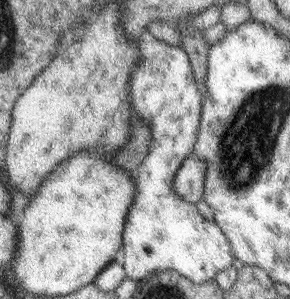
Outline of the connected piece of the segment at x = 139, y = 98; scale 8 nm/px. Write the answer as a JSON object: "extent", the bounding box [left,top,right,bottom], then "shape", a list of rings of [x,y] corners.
{"extent":[119,29,235,283],"shape":[[[148,29],[142,31],[136,43],[138,63],[129,78],[129,105],[133,114],[149,124],[151,144],[147,157],[143,158],[143,162],[134,172],[135,196],[132,197],[132,205],[125,218],[119,259],[126,277],[133,281],[139,282],[153,272],[173,270],[193,283],[205,283],[215,279],[215,275],[220,271],[231,267],[235,258],[233,247],[219,225],[205,219],[195,204],[180,199],[173,187],[173,178],[179,166],[193,153],[193,146],[197,142],[204,97],[193,76],[189,57],[181,46],[173,46],[155,38]]]}

